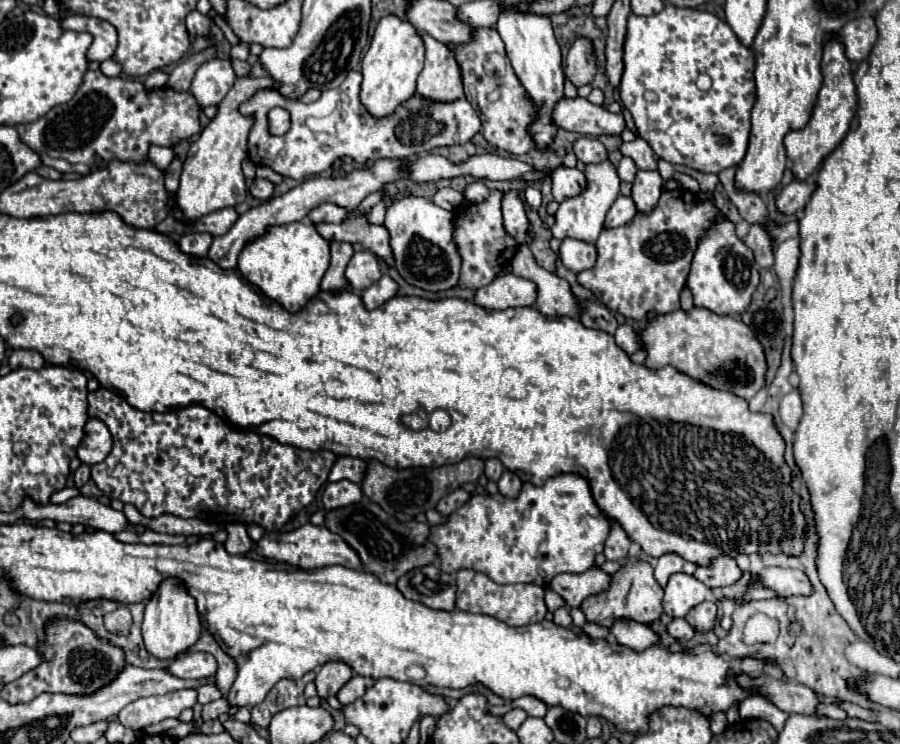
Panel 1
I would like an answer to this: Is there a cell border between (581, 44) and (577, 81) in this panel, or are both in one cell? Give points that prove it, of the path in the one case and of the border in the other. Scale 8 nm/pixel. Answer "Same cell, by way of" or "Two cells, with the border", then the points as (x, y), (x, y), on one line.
Same cell, by way of (581, 63)

